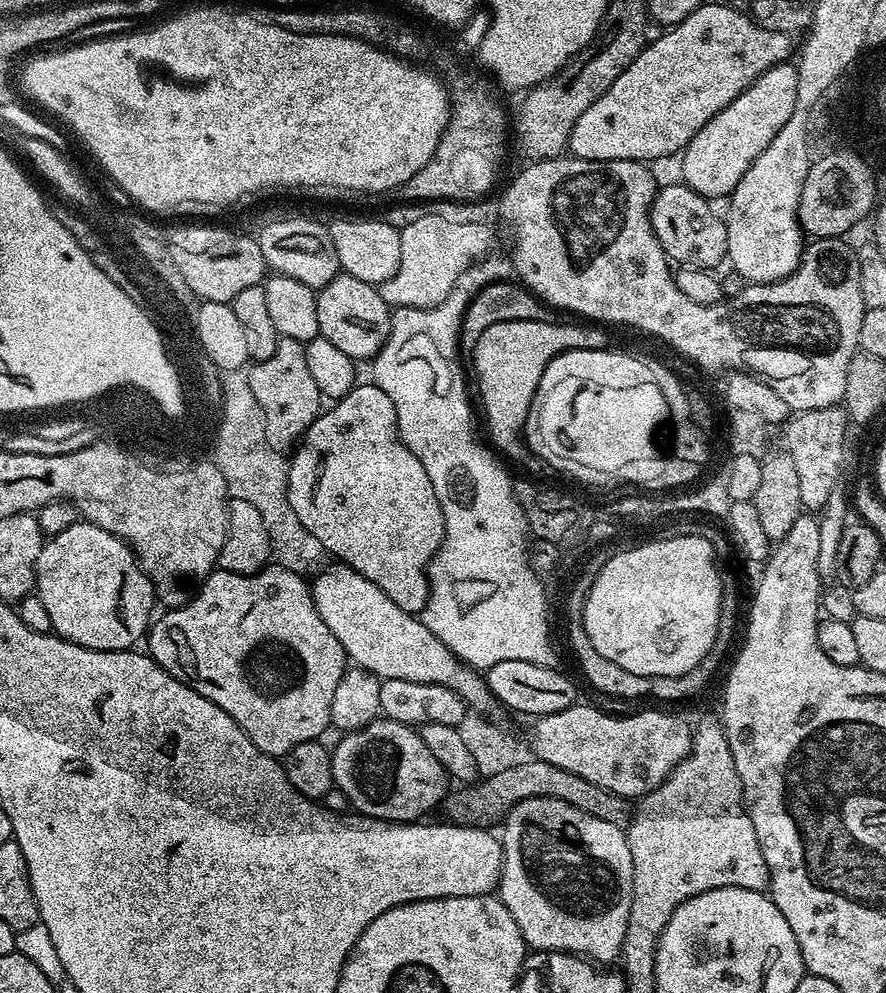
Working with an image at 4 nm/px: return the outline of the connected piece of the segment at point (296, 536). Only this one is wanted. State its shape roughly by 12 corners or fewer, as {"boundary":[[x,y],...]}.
{"boundary":[[239,370],[226,374],[220,459],[229,497],[250,502],[271,559],[301,574],[324,547],[290,510],[288,464],[268,448]]}

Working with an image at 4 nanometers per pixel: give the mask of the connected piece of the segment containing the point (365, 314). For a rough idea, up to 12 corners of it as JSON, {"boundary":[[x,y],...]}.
{"boundary":[[339,274],[316,293],[318,330],[371,361],[392,329],[377,285]]}

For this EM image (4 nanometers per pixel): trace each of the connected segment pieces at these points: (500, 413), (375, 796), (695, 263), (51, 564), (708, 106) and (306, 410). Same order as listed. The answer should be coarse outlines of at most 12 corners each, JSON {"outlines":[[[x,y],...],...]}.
{"outlines":[[[498,322],[470,367],[491,447],[524,468],[546,366],[608,348],[588,322]],[[419,731],[343,733],[333,785],[361,816],[416,822],[450,777]],[[682,182],[657,189],[649,220],[675,265],[727,259],[726,224]],[[87,522],[48,536],[36,592],[52,632],[139,645],[158,604],[135,552]],[[728,4],[671,25],[574,122],[578,160],[653,162],[785,63]],[[281,338],[251,367],[271,440],[299,441],[322,411],[304,345]]]}

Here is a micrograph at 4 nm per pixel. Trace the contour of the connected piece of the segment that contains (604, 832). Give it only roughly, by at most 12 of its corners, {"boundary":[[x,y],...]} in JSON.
{"boundary":[[558,798],[504,817],[525,945],[619,961],[625,829]]}

